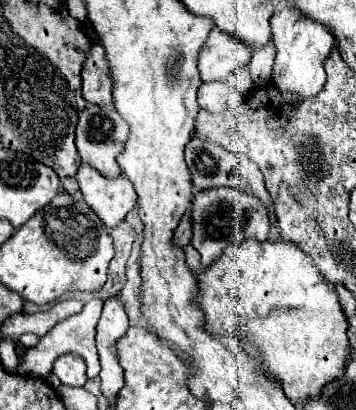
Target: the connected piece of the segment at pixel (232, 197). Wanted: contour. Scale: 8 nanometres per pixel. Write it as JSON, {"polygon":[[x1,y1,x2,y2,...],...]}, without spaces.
{"polygon":[[225,187,197,193,193,203,193,247,199,251,203,267,209,267,223,253,223,247,249,237,257,241,269,239,269,217,259,199,253,199,253,195,243,191,229,191]]}

